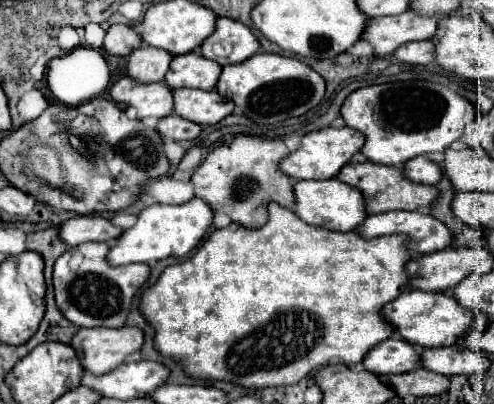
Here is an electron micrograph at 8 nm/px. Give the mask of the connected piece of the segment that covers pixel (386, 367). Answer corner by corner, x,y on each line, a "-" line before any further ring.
388,338
370,350
362,364
366,370
378,376
402,374
420,366
420,354
420,348
416,348
414,344
400,338

